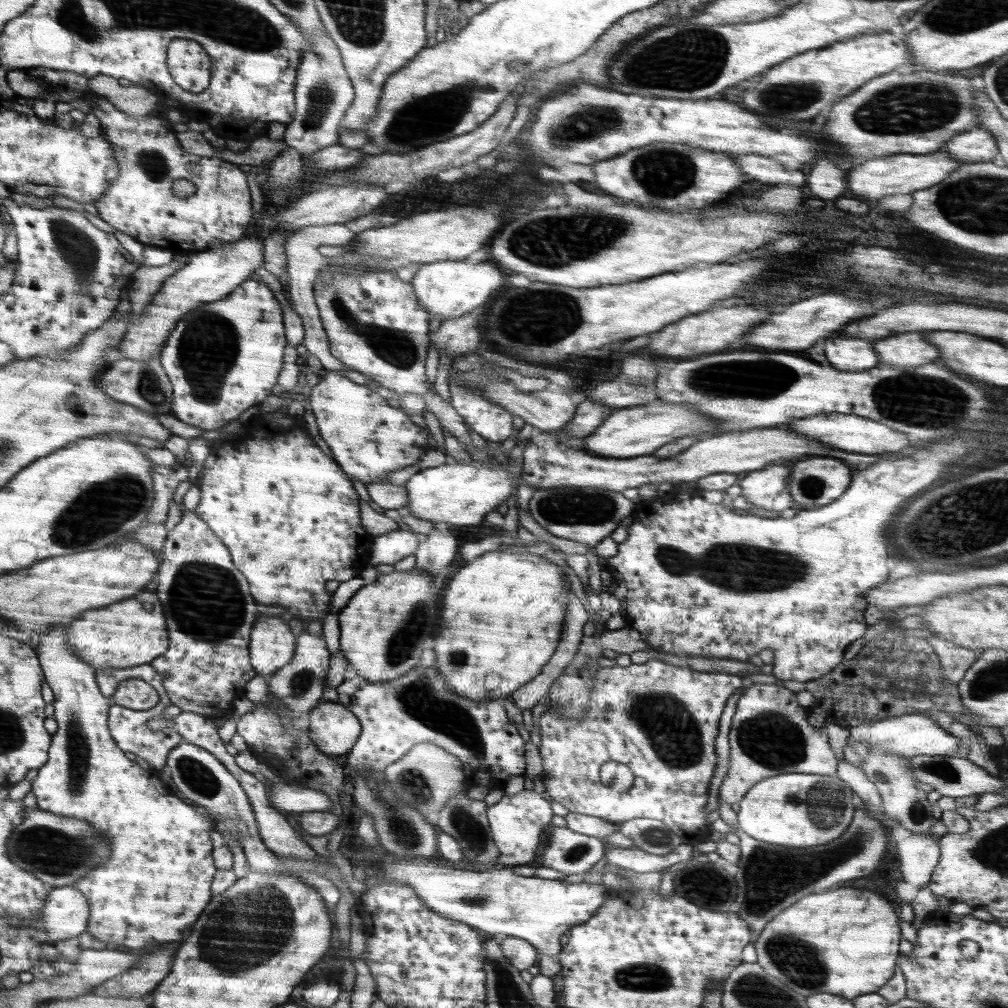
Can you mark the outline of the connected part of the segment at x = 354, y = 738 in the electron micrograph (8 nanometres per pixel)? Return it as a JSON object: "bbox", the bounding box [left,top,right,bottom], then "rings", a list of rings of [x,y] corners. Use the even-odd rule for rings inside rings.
{"bbox":[308,700,359,757],"rings":[[[323,700],[308,716],[313,744],[329,757],[347,755],[358,743],[359,718],[339,702]]]}

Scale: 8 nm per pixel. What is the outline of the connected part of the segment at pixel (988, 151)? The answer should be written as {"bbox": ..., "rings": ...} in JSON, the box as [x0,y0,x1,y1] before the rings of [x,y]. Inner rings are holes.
{"bbox":[944,128,998,163],"rings":[[[978,128],[966,132],[964,136],[960,136],[960,140],[952,140],[952,144],[948,144],[944,152],[964,163],[984,162],[992,160],[998,154],[998,145],[988,130]]]}

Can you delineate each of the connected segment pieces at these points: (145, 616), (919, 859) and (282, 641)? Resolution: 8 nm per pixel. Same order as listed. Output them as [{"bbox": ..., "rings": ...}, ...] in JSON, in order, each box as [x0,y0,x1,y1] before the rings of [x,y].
[{"bbox":[68,590,172,669],"rings":[[[148,590],[120,604],[84,613],[82,620],[74,622],[68,639],[74,643],[78,655],[98,669],[124,669],[151,663],[164,658],[172,642],[166,607],[158,592]]]},{"bbox":[897,831,940,889],"rings":[[[930,831],[915,832],[904,841],[897,843],[900,856],[900,870],[906,884],[920,889],[932,883],[933,870],[939,861],[940,837]]]},{"bbox":[250,616,294,676],"rings":[[[260,616],[251,630],[250,655],[260,676],[287,666],[294,655],[294,634],[288,624],[276,616]]]}]

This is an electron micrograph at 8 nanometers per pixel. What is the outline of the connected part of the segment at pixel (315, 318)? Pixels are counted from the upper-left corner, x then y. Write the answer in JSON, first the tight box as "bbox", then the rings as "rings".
{"bbox":[285,224,370,385],"rings":[[[328,224],[322,226],[308,226],[293,233],[285,243],[285,253],[287,256],[286,273],[288,274],[288,294],[290,294],[291,306],[302,317],[302,324],[306,329],[305,338],[302,342],[301,350],[303,354],[314,354],[322,363],[326,371],[344,372],[344,376],[348,376],[350,380],[356,384],[365,385],[370,382],[370,377],[355,371],[354,369],[344,365],[336,355],[332,355],[329,349],[329,339],[324,330],[319,308],[315,302],[314,281],[318,272],[324,268],[324,264],[328,264],[328,258],[322,258],[318,253],[320,246],[342,246],[348,245],[357,234],[346,228],[345,224]]]}

